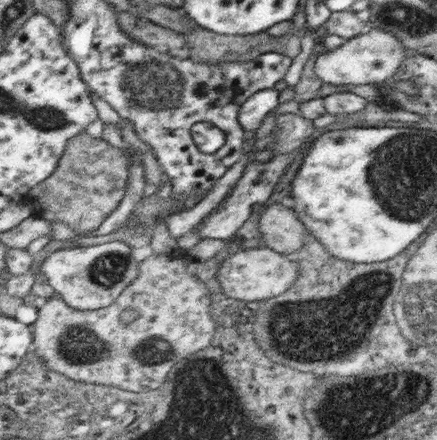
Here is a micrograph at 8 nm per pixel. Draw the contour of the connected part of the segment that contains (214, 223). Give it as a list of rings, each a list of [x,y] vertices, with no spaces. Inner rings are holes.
[[[298,148],[285,155],[275,155],[270,160],[255,164],[249,164],[244,170],[243,176],[238,180],[230,195],[224,200],[224,203],[210,217],[207,217],[202,223],[198,224],[198,234],[200,238],[215,238],[215,240],[225,240],[237,235],[238,230],[247,222],[257,210],[257,204],[269,202],[273,187],[276,185],[279,176],[283,174],[285,167],[293,160],[293,156],[298,152]]]

